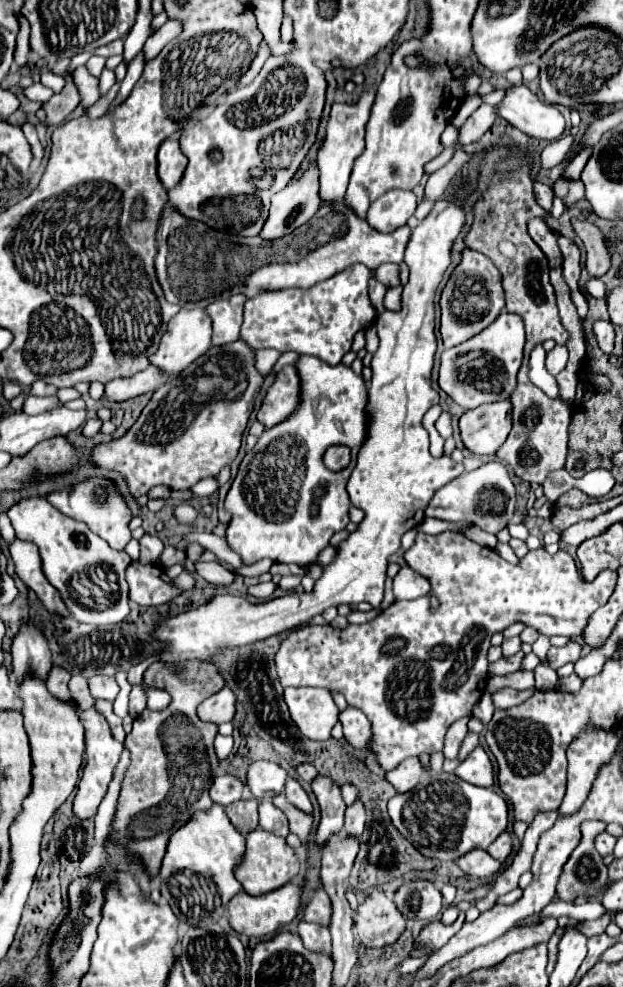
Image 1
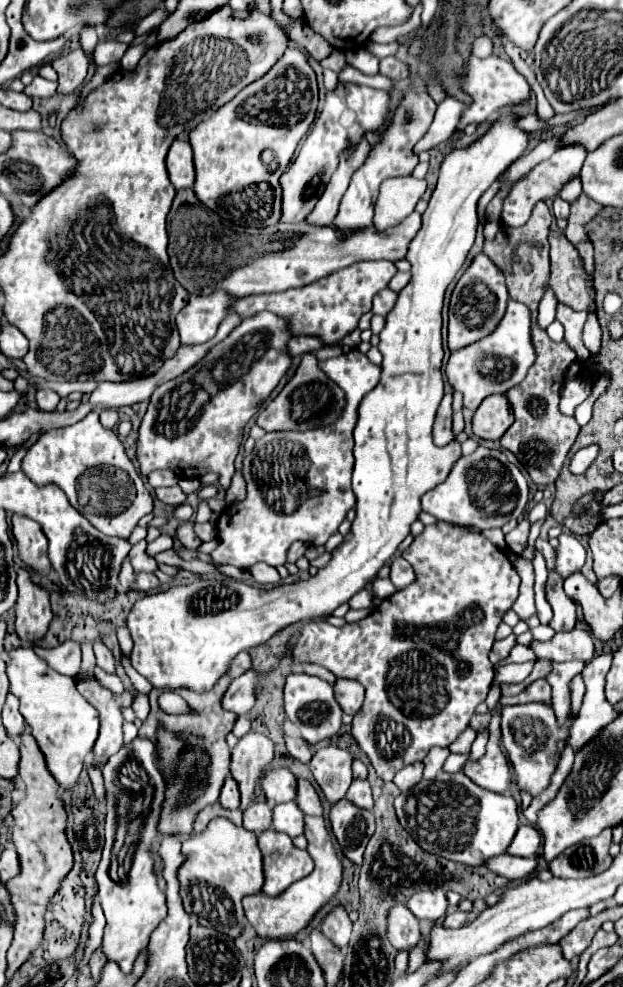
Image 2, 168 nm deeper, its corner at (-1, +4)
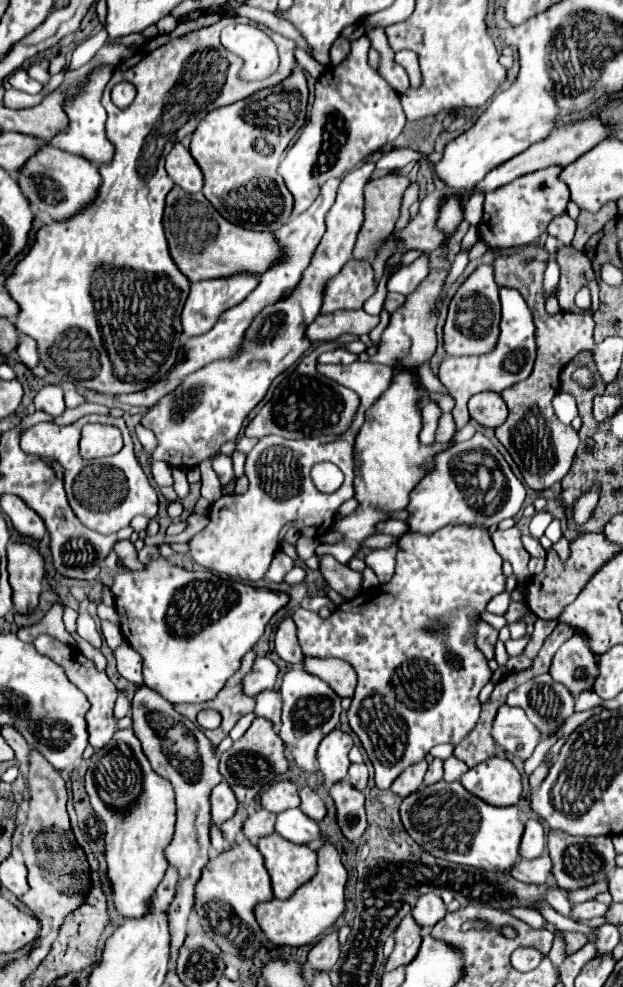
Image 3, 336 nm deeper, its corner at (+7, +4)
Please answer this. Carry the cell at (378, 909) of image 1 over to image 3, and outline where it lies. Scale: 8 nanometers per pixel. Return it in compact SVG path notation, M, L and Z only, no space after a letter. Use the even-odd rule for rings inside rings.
M404 916L392 936L394 936L396 944L394 944L394 952L390 954L390 958L386 962L386 970L394 970L398 966L410 964L422 942L420 926L414 922L412 916Z

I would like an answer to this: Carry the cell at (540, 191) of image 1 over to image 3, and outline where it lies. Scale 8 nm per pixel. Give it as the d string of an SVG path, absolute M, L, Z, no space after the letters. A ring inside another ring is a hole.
M566 212L554 216L554 220L548 226L548 234L556 236L562 244L570 244L572 236L574 236L574 220Z

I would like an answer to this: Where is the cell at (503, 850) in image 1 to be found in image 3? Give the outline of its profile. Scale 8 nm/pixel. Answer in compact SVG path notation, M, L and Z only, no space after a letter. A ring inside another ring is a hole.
M528 820L520 840L520 850L518 850L520 856L526 860L538 858L544 852L544 846L546 846L546 834L542 824L538 820Z

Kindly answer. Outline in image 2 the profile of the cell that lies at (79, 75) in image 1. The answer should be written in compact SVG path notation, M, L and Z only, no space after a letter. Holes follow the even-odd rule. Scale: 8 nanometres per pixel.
M86 24L86 26L80 30L80 40L82 40L82 48L84 48L86 56L90 58L94 46L98 44L98 32L96 32L96 26L94 26L94 24Z

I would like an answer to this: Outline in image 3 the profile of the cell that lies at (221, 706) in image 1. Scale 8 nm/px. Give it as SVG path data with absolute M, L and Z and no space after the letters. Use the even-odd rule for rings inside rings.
M256 658L252 670L242 680L242 692L250 698L256 698L264 690L272 690L276 684L278 666L268 658Z

